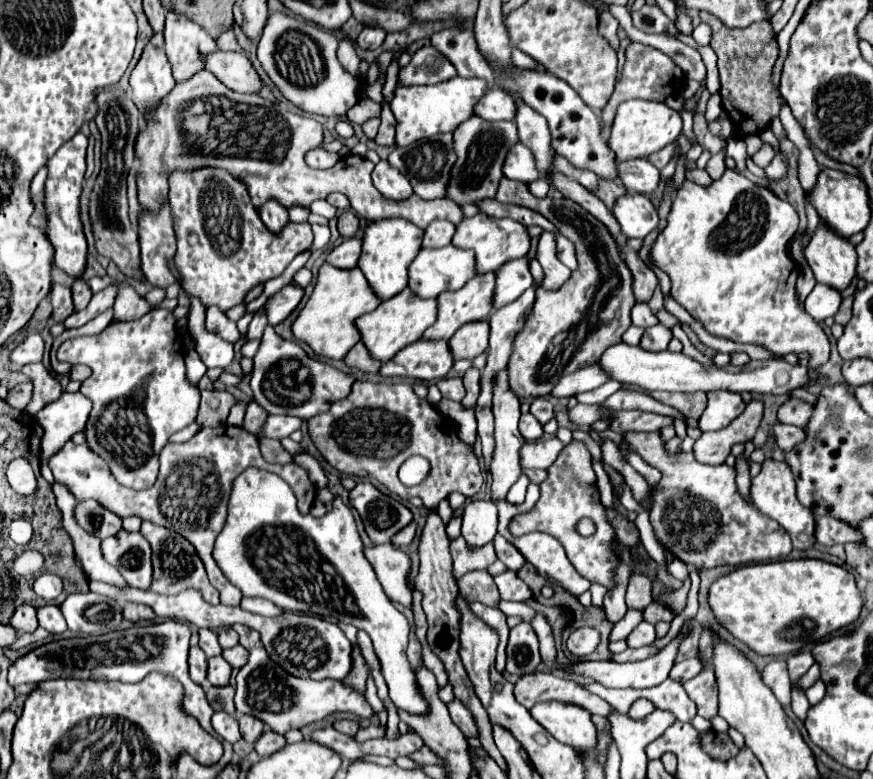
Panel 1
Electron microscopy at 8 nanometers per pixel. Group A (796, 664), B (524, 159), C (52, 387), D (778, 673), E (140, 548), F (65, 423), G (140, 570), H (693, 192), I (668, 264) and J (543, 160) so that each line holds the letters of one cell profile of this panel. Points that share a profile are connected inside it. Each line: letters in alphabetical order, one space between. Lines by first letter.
A
B
C
D
E G
F
H I
J

